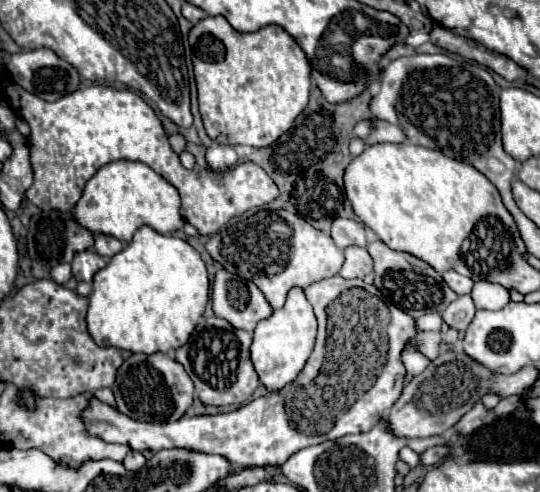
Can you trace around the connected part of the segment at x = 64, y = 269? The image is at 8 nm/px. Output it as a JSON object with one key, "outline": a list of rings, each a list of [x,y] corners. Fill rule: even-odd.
{"outline":[[[58,264],[54,268],[48,270],[50,272],[50,280],[54,280],[56,284],[66,284],[70,280],[70,264]]]}

